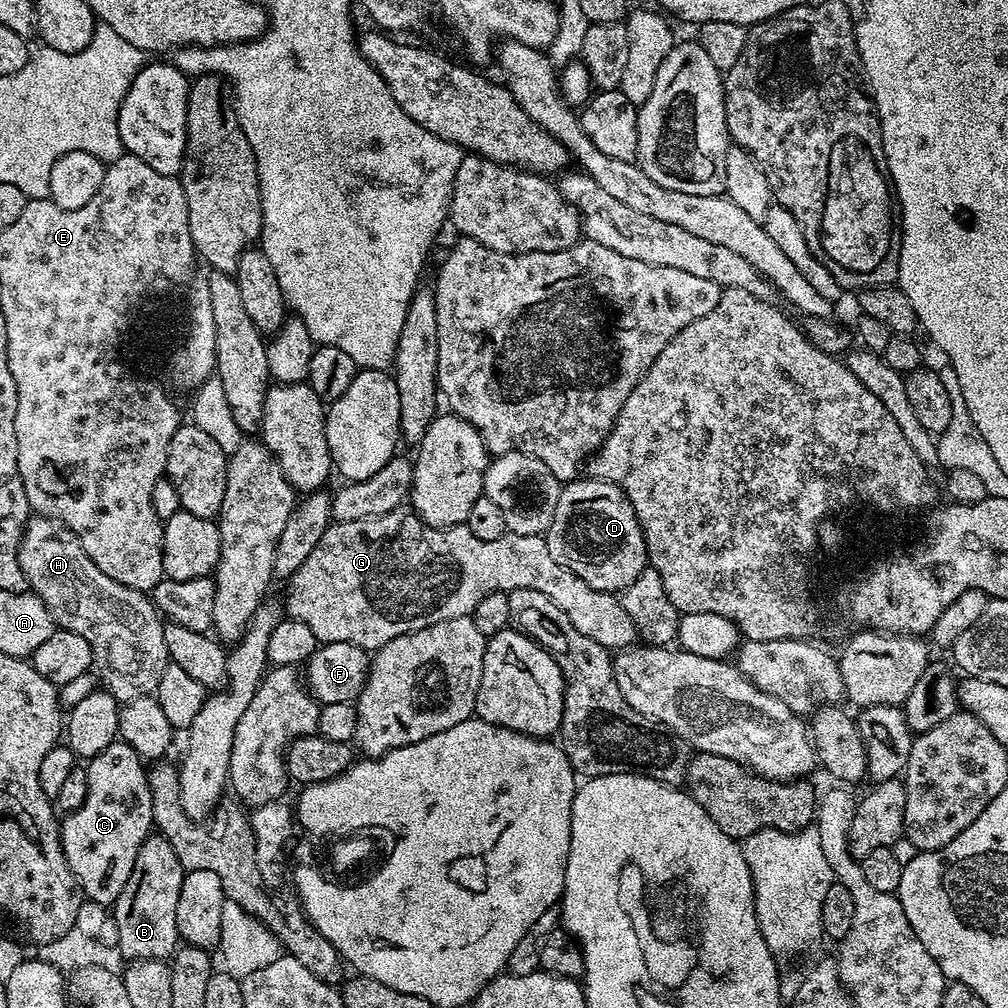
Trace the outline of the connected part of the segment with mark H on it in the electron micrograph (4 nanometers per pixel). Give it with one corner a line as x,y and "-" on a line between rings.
36,514
29,519
20,539
18,562
22,574
26,574
29,589
42,598
57,625
63,631
82,634
82,638
90,642
92,662
99,679
107,685
106,691
114,694
121,705
155,693
158,682
162,682
162,670
166,670
170,661
164,641
165,621
145,593
122,586
122,582
114,582
114,578
102,574
102,570
90,562
86,550
82,550
82,542
78,542
78,538
65,524
51,516

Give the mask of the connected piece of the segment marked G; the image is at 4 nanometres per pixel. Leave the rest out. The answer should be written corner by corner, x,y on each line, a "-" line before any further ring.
401,506
382,514
378,518
366,518
358,522
331,523
318,546
298,566
298,570
287,581
288,593
282,608
291,619
306,622
314,630
317,641
350,642
365,650
386,646
390,638
434,626
434,622
446,622
450,618
472,616
478,602
489,592
510,593
519,588
542,590
578,626
586,638
594,638
603,648
627,650
637,643
638,633
630,614
622,606
620,596
594,590
578,574
566,566
554,562
548,542
544,536
513,536
494,538
494,542
482,542
470,534
467,523
449,528
431,528
421,516

